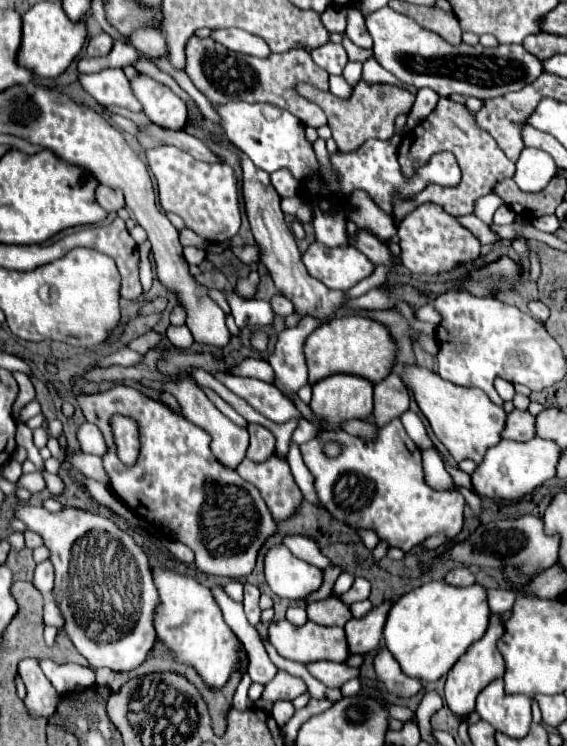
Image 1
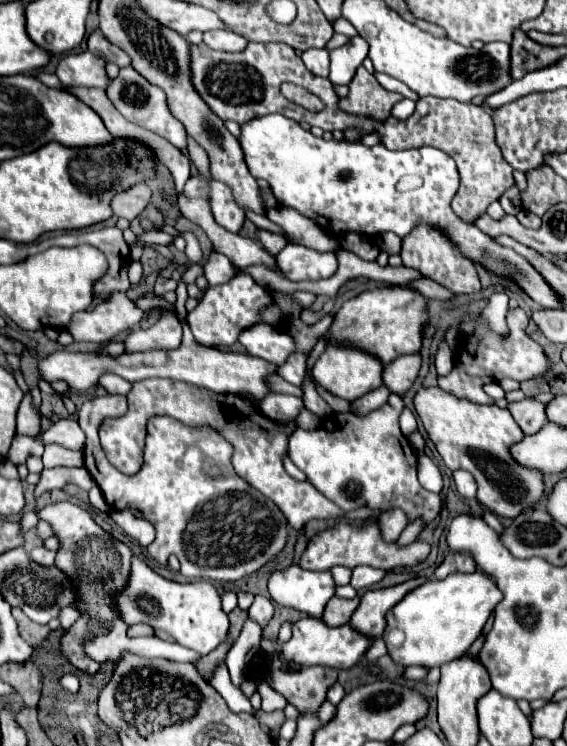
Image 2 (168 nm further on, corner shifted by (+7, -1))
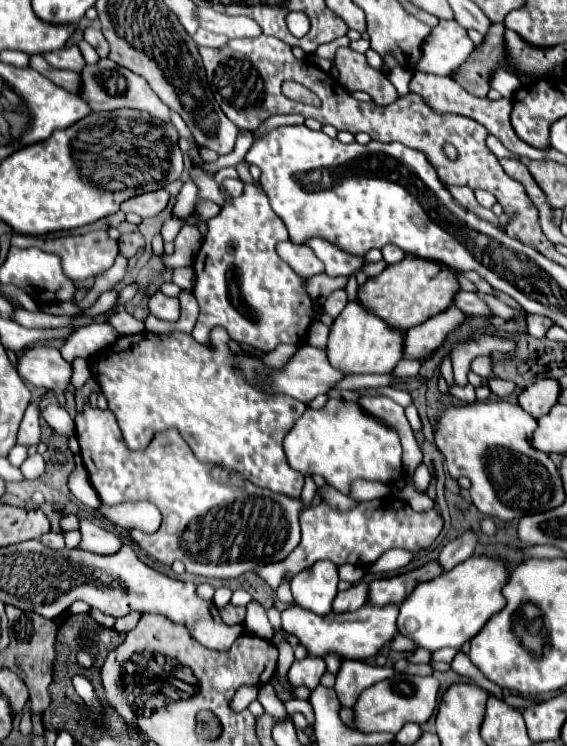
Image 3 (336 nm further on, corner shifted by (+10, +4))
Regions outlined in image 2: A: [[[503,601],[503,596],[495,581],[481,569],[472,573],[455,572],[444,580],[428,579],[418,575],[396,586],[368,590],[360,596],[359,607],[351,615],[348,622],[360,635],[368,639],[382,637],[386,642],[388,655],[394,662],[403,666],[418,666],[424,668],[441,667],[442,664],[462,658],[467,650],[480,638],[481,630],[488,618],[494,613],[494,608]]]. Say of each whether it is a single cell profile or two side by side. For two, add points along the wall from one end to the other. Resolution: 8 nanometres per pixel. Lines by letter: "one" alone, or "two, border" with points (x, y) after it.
A: two, border (428, 579), (409, 591), (385, 614), (385, 628), (381, 634), (382, 636)

